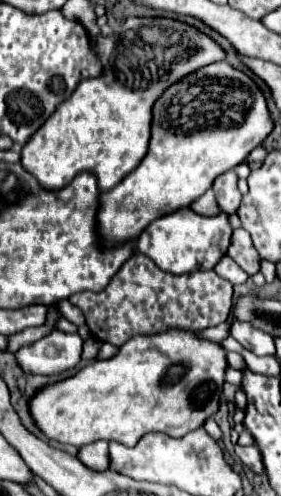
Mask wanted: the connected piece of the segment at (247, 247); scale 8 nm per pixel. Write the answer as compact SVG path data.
M243 228L235 230L233 240L231 240L231 248L229 248L227 254L229 254L249 276L253 276L253 274L259 272L261 258L259 258L259 254L257 254L257 250L255 250L255 246L253 246L253 242L251 242L251 236L249 236Z

